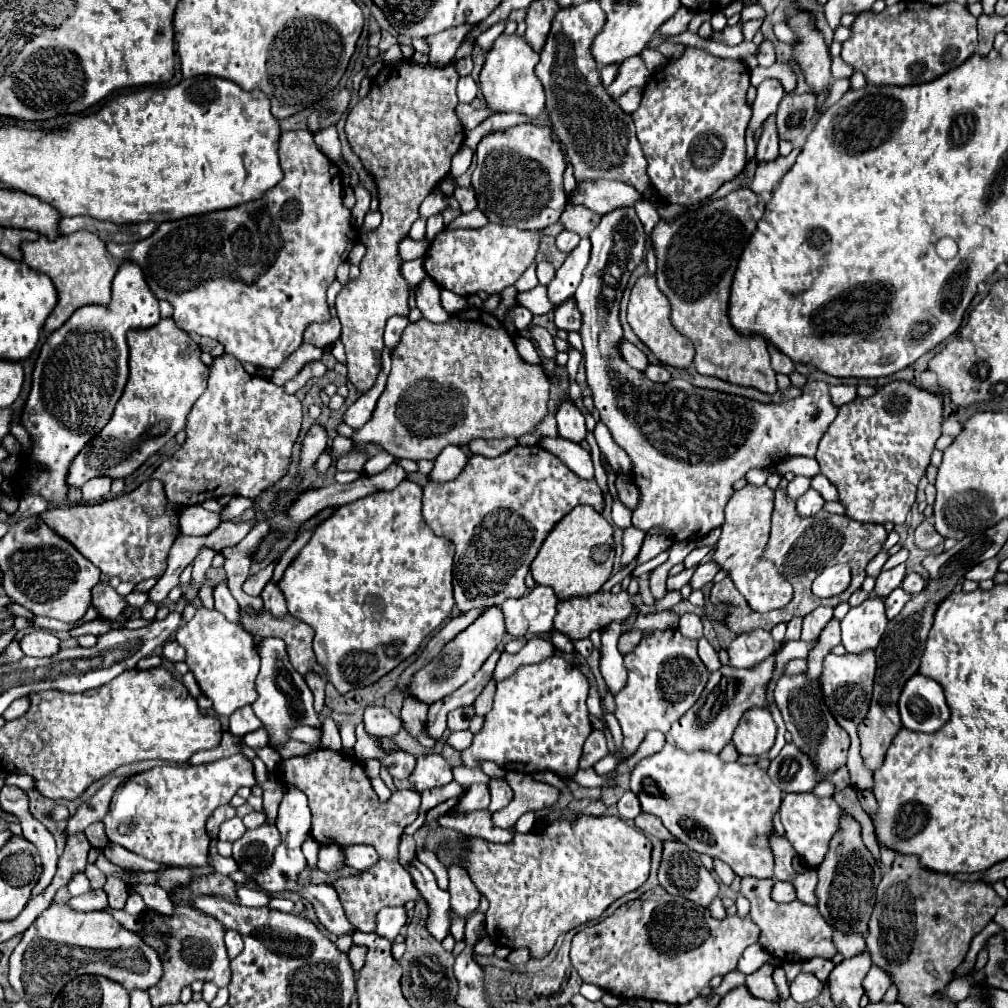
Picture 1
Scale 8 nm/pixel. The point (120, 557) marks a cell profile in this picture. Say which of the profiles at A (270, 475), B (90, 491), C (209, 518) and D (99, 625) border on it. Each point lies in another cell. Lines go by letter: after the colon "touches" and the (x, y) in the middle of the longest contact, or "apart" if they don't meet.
A: touches (165, 492)
B: touches (95, 503)
C: touches (178, 521)
D: apart

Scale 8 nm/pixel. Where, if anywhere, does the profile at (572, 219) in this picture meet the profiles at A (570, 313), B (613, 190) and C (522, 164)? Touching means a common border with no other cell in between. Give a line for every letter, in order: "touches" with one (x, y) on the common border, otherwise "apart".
A: apart
B: touches (585, 207)
C: touches (562, 212)

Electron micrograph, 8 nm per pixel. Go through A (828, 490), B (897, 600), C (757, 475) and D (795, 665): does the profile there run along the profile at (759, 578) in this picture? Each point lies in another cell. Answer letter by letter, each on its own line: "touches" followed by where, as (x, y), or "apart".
A: apart
B: apart
C: touches (756, 484)
D: apart

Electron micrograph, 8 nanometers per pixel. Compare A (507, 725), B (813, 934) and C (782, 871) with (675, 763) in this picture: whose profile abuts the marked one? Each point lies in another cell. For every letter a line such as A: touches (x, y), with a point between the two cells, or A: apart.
A: apart
B: touches (757, 877)
C: touches (771, 854)

